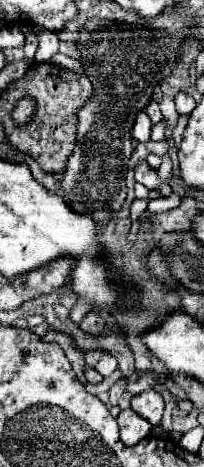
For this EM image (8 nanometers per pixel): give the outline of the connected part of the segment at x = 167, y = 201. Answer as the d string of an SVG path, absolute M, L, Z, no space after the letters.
M174 192L167 198L159 197L150 199L147 208L150 212L154 213L166 212L177 208L180 205L180 202L180 196Z

